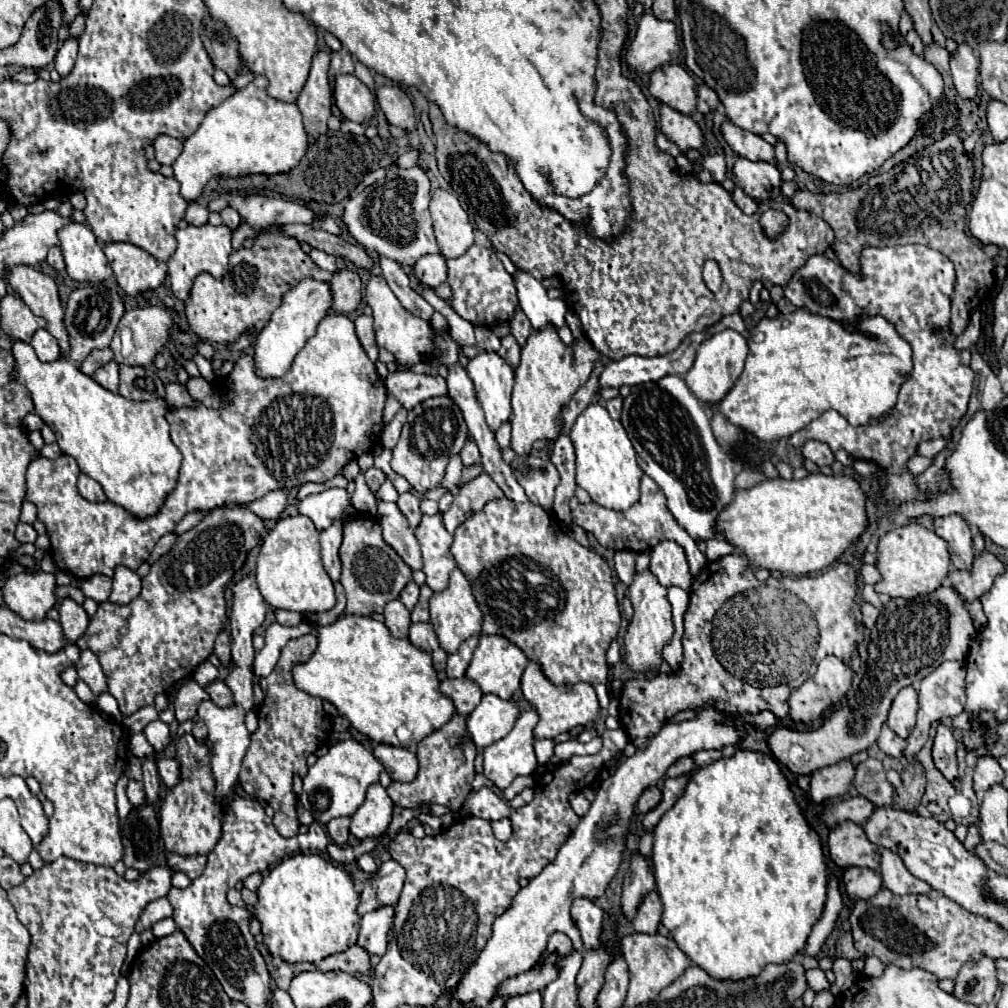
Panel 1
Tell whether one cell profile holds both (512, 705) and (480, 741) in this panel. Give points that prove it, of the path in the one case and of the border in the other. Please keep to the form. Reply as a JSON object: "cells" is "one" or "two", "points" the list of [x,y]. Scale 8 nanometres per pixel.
{"cells":"one","points":[[488,717]]}

